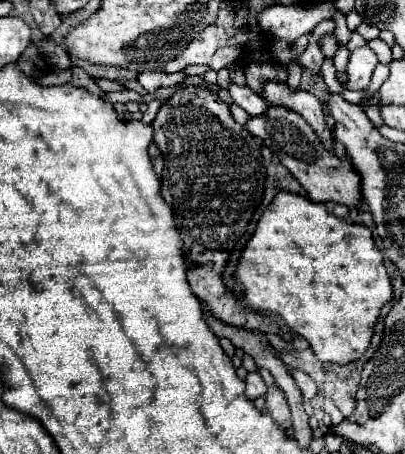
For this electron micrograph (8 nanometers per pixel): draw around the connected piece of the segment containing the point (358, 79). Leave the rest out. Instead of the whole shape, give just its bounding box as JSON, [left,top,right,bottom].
[344,45,378,91]

